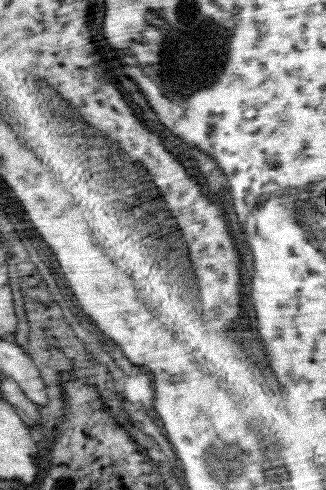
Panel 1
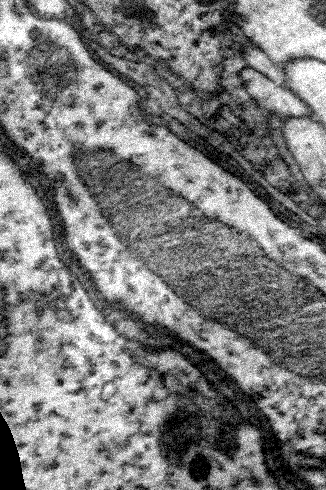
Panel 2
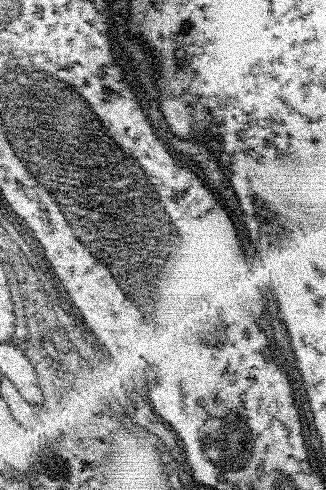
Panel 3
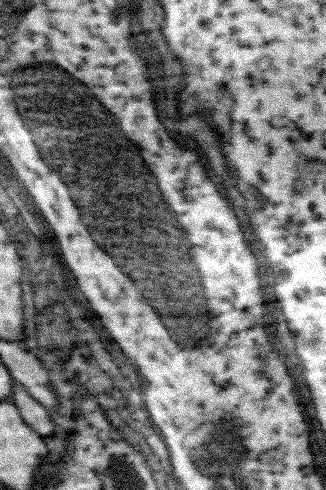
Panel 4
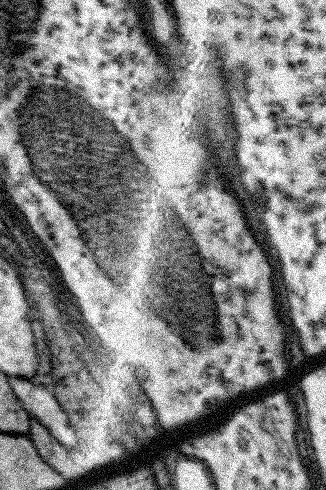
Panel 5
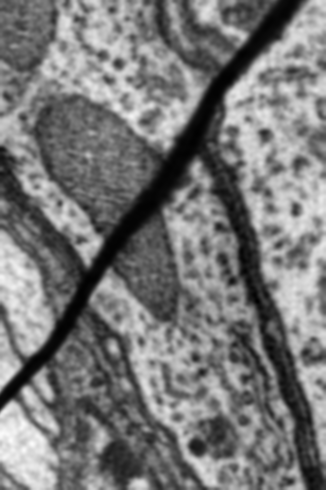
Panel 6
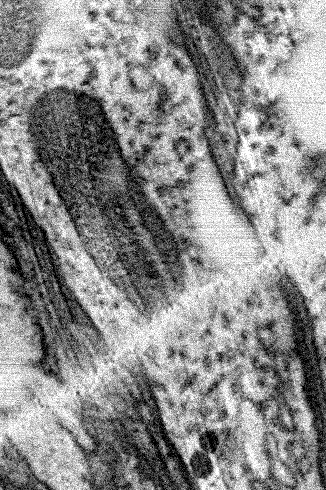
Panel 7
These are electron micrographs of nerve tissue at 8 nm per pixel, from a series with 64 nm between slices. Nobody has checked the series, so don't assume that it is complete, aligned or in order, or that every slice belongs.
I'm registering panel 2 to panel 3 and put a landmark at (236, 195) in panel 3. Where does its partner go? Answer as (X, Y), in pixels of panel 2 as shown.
(102, 320)

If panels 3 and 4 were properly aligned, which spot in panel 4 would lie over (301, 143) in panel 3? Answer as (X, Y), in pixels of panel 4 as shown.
(309, 142)

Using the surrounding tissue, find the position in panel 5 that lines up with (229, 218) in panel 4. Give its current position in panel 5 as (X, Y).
(238, 221)

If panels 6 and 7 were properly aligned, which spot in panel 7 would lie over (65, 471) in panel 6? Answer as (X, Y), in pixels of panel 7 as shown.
(89, 473)

